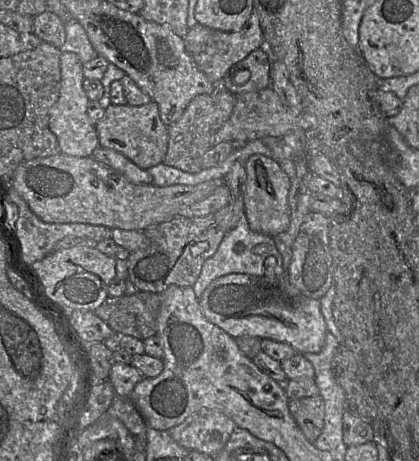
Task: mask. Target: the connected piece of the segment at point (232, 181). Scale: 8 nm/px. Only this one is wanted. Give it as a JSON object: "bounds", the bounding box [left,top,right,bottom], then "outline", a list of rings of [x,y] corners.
{"bounds":[126,162,246,294],"outline":[[[235,162],[233,164],[233,166],[231,167],[231,169],[229,170],[229,172],[223,178],[223,184],[226,185],[230,190],[230,202],[227,206],[225,206],[224,208],[222,208],[221,210],[219,210],[213,214],[210,214],[207,216],[202,216],[202,217],[187,218],[187,217],[182,217],[182,216],[176,216],[175,218],[173,218],[170,221],[163,222],[163,223],[160,223],[158,225],[155,225],[153,227],[143,230],[145,236],[149,240],[149,245],[144,249],[139,249],[137,251],[129,253],[129,255],[126,259],[127,272],[128,272],[127,279],[132,284],[133,288],[140,292],[153,292],[153,293],[160,294],[169,286],[180,286],[180,287],[189,287],[190,286],[190,287],[192,287],[200,274],[200,271],[202,269],[204,262],[215,254],[215,252],[217,251],[217,249],[218,249],[222,239],[226,235],[226,233],[228,233],[230,230],[235,228],[237,226],[237,224],[239,223],[240,219],[245,217],[244,202],[243,202],[245,182],[246,182],[246,170],[245,170],[244,163]]]}

